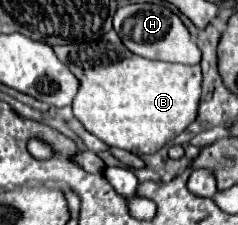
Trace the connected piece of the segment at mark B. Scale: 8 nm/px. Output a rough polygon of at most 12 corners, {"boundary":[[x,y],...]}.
{"boundary":[[114,30],[52,46],[82,126],[138,156],[196,118],[200,66],[146,60]]}

